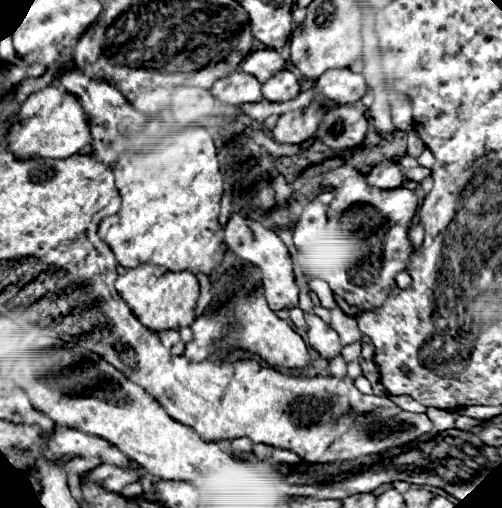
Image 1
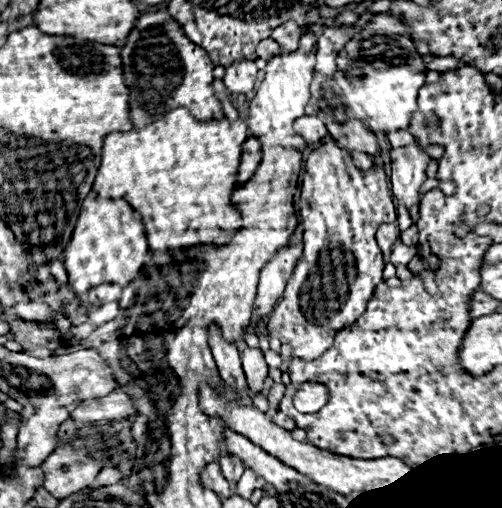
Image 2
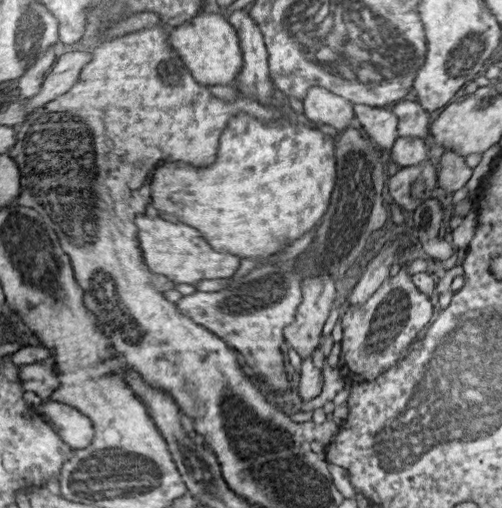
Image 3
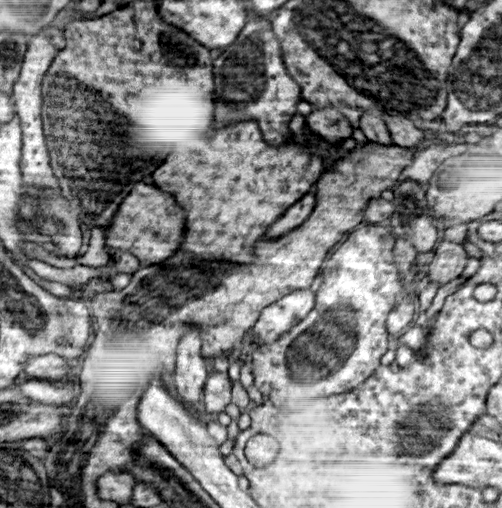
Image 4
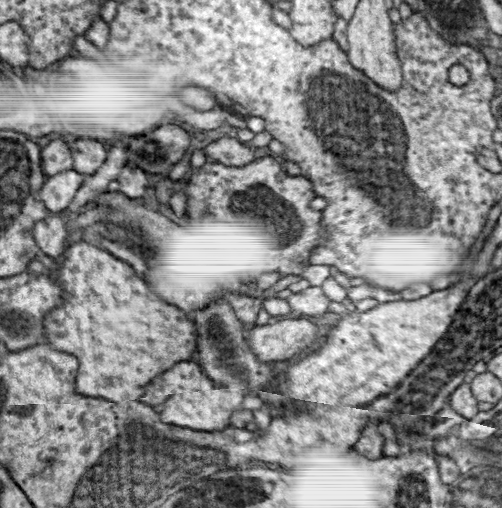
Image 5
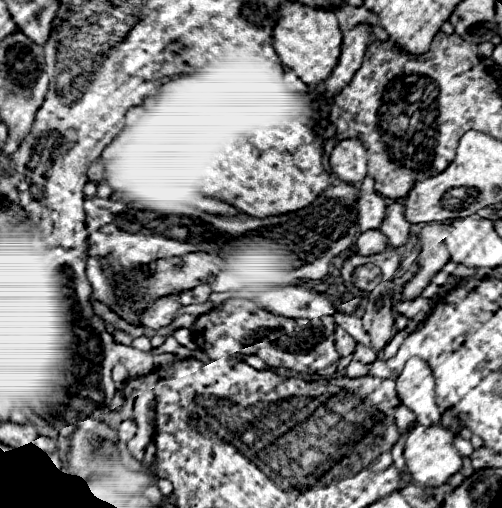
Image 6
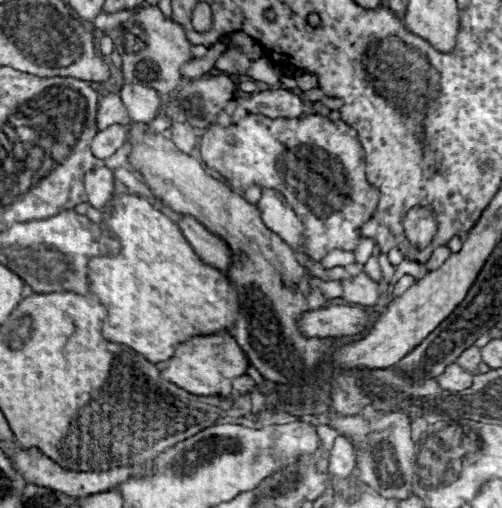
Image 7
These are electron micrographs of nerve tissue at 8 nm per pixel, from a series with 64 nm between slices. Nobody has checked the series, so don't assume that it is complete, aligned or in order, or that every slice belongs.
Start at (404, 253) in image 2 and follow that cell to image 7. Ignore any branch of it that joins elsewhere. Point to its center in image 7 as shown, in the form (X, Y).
(306, 81)

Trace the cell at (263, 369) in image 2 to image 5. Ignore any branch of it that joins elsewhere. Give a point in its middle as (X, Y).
(310, 302)

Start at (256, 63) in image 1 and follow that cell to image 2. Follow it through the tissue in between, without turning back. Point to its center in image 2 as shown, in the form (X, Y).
(287, 36)

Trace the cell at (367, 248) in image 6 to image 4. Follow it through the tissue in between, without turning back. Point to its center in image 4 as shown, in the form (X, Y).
(425, 163)

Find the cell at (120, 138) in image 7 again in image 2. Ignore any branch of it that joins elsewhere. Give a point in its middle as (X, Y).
(267, 49)

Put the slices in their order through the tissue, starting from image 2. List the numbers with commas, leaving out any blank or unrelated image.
2, 4, 7, 5, 1, 3, 6

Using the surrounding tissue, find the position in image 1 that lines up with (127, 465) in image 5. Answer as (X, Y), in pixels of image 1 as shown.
(60, 287)

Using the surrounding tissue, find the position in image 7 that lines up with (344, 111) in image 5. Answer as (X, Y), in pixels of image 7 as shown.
(391, 66)

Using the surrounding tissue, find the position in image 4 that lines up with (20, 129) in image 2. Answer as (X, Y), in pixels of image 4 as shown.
(103, 98)

